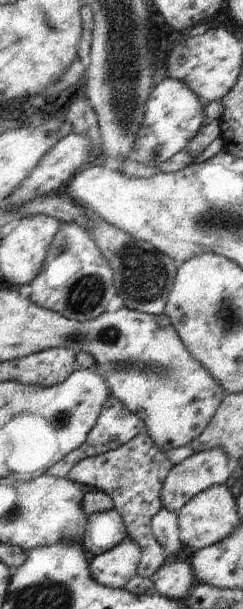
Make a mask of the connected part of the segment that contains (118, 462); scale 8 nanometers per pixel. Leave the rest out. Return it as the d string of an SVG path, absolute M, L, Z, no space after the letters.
M140 433L119 449L81 460L66 475L73 483L81 483L93 490L105 492L111 498L114 510L123 520L128 538L137 544L141 552L137 577L151 579L167 559L165 550L153 537L150 523L153 516L164 508L160 493L162 483L171 468L172 464L161 448L156 446L147 433Z

